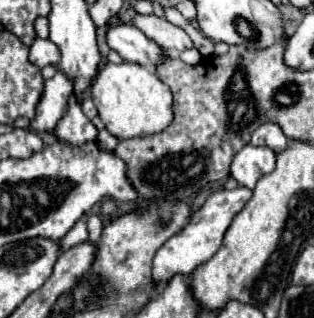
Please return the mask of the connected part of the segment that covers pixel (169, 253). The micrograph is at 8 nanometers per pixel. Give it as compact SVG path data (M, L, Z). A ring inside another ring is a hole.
M238 186L234 190L218 190L218 192L210 194L206 198L204 206L198 212L194 212L192 220L156 252L154 268L152 268L154 282L156 284L166 282L176 274L188 276L196 266L200 266L208 258L212 258L218 252L218 248L222 246L222 238L224 238L228 226L232 224L234 216L244 208L244 204L250 200L250 196L252 196L252 190L248 190L244 186Z

